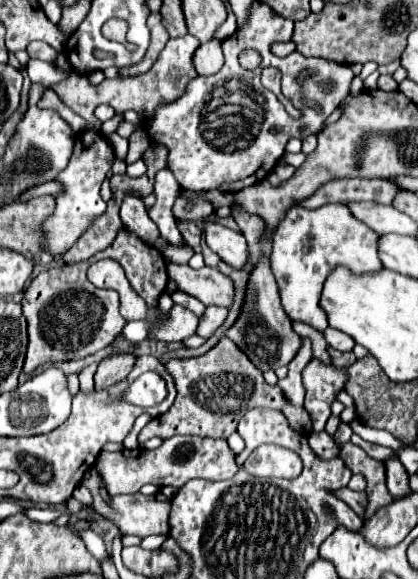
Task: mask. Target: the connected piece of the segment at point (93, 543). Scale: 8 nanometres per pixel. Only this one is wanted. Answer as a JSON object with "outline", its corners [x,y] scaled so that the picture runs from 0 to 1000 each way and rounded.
{"outline":[[[194,915],[184,919],[189,929],[203,936],[208,950],[232,964],[232,967],[246,967],[256,960],[256,950],[251,950],[251,940],[246,940],[246,929],[232,926],[222,915]]]}

